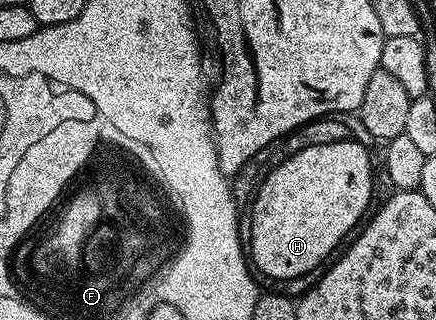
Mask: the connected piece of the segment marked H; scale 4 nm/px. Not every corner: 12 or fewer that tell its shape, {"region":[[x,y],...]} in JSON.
{"region":[[309,145],[256,190],[260,276],[318,272],[371,203],[371,155]]}

